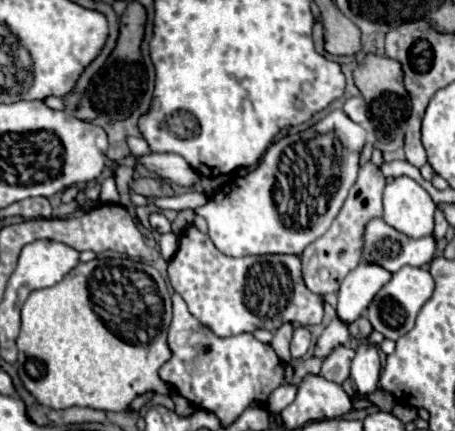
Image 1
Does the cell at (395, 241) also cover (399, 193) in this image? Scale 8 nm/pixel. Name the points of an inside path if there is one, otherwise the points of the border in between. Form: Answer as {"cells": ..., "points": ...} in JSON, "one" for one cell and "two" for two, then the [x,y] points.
{"cells":"two","points":[[382,217],[386,224],[395,228],[398,232],[410,236],[410,238],[418,239],[433,235]]}

